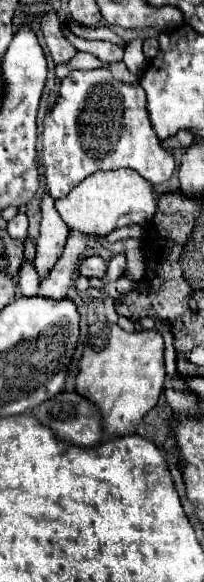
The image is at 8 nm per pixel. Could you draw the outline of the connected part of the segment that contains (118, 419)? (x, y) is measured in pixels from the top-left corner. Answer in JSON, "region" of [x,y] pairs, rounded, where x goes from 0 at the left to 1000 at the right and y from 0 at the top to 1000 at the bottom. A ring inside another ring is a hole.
{"region":[[[578,557],[431,564],[431,581],[412,588],[373,643],[373,670],[480,698],[510,749],[667,742],[667,732],[775,691],[814,656],[804,646],[804,584],[765,567],[618,570]],[[480,591],[510,591],[510,598]]]}

